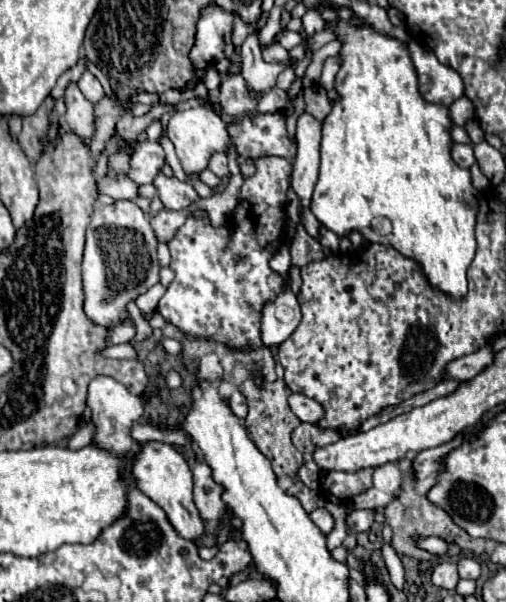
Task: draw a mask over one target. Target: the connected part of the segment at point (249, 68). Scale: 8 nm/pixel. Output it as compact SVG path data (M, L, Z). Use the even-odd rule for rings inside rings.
M253 30L245 42L241 44L239 52L243 52L243 78L247 80L249 88L263 96L275 86L279 72L285 68L283 64L269 64L261 56L259 46L259 30Z

